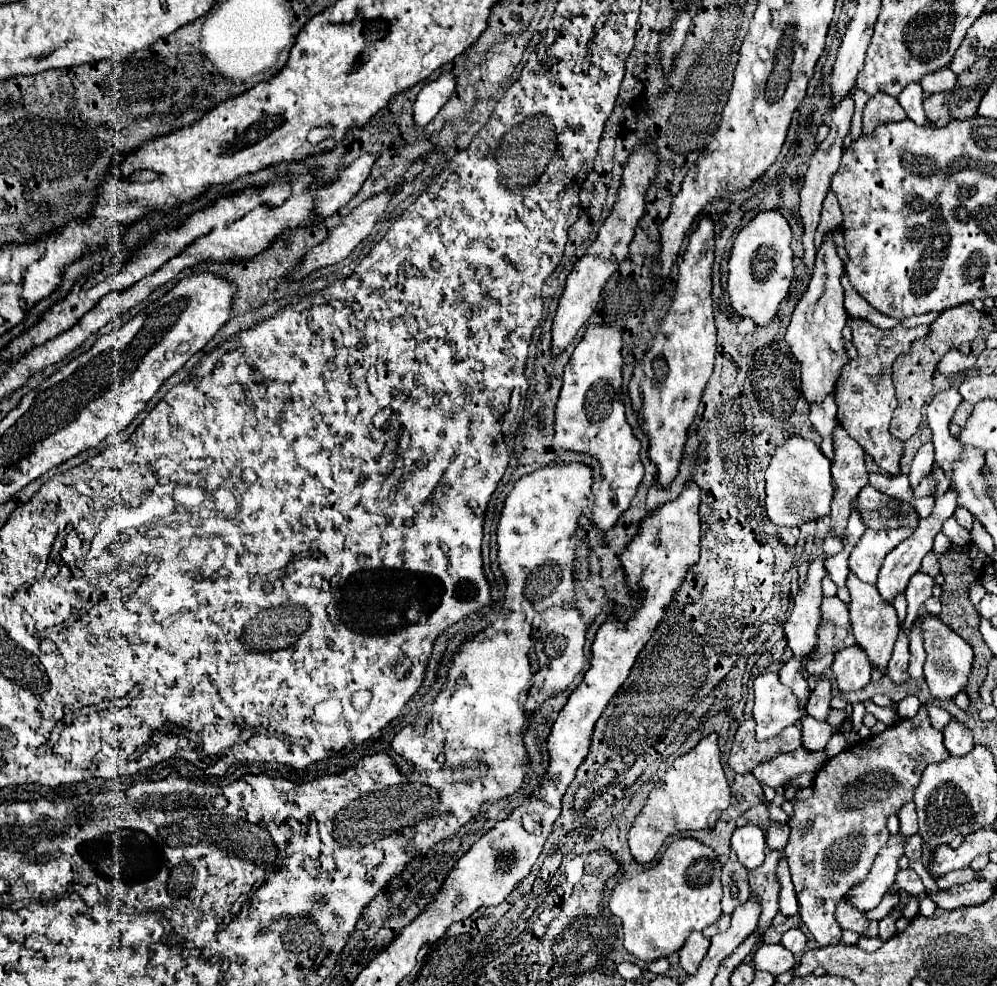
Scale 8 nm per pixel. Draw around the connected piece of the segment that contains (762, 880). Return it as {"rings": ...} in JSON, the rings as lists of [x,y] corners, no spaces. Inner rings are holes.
{"rings":[[[768,849],[766,859],[760,867],[750,871],[750,887],[752,887],[752,897],[758,897],[758,905],[762,905],[762,913],[758,919],[758,929],[754,931],[756,935],[762,935],[768,931],[774,915],[778,913],[778,881],[776,881],[776,865],[778,865],[780,853]]]}

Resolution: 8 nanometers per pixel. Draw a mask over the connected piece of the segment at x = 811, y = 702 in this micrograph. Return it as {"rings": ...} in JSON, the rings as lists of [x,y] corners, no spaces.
{"rings":[[[822,677],[816,685],[816,689],[812,691],[812,697],[808,699],[808,713],[814,717],[814,719],[820,719],[824,721],[826,715],[828,715],[828,709],[830,709],[830,699],[832,699],[832,681]]]}

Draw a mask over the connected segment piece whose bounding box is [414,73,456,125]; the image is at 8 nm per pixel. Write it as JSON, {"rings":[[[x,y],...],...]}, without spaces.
{"rings":[[[444,73],[436,81],[422,87],[422,91],[418,93],[416,103],[414,103],[414,121],[416,121],[416,125],[428,125],[436,117],[440,107],[454,93],[454,85],[456,85],[454,75]]]}

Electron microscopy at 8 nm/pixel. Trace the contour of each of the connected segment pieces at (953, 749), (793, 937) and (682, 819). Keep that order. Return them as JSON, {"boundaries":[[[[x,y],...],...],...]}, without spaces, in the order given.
{"boundaries":[[[[952,719],[944,729],[944,745],[946,745],[950,755],[954,755],[954,757],[960,755],[962,757],[962,755],[970,753],[972,747],[974,747],[972,731],[964,723]]],[[[790,929],[790,931],[786,931],[786,933],[782,935],[782,945],[784,945],[788,951],[792,951],[794,955],[798,955],[798,953],[804,951],[806,941],[808,941],[808,939],[806,939],[806,935],[804,935],[802,929]]],[[[712,733],[668,767],[664,779],[650,791],[644,809],[628,833],[630,853],[638,863],[650,863],[670,835],[690,829],[708,829],[712,821],[730,807],[730,785],[720,761],[718,735]]]]}

